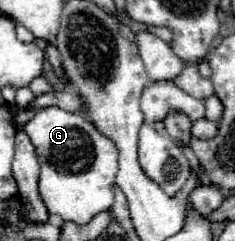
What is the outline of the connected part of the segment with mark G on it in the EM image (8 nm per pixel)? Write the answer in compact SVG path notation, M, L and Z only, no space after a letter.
M58 106L42 108L26 126L24 132L30 136L38 160L40 160L40 196L48 212L58 214L62 220L76 224L88 224L98 212L110 210L114 202L114 178L118 172L118 150L112 140L102 136L92 122L84 120L76 112L66 112Z

